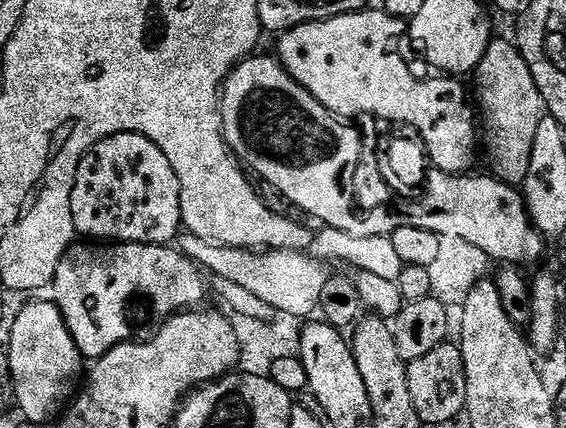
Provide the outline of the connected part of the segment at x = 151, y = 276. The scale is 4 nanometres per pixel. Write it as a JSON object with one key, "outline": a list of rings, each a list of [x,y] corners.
{"outline":[[[112,244],[96,249],[100,250],[80,250],[74,256],[65,256],[54,281],[64,289],[63,305],[66,310],[68,305],[69,310],[68,328],[85,359],[101,358],[115,343],[129,341],[133,337],[136,318],[167,320],[203,303],[200,302],[204,298],[201,271],[179,249],[131,244]]]}

